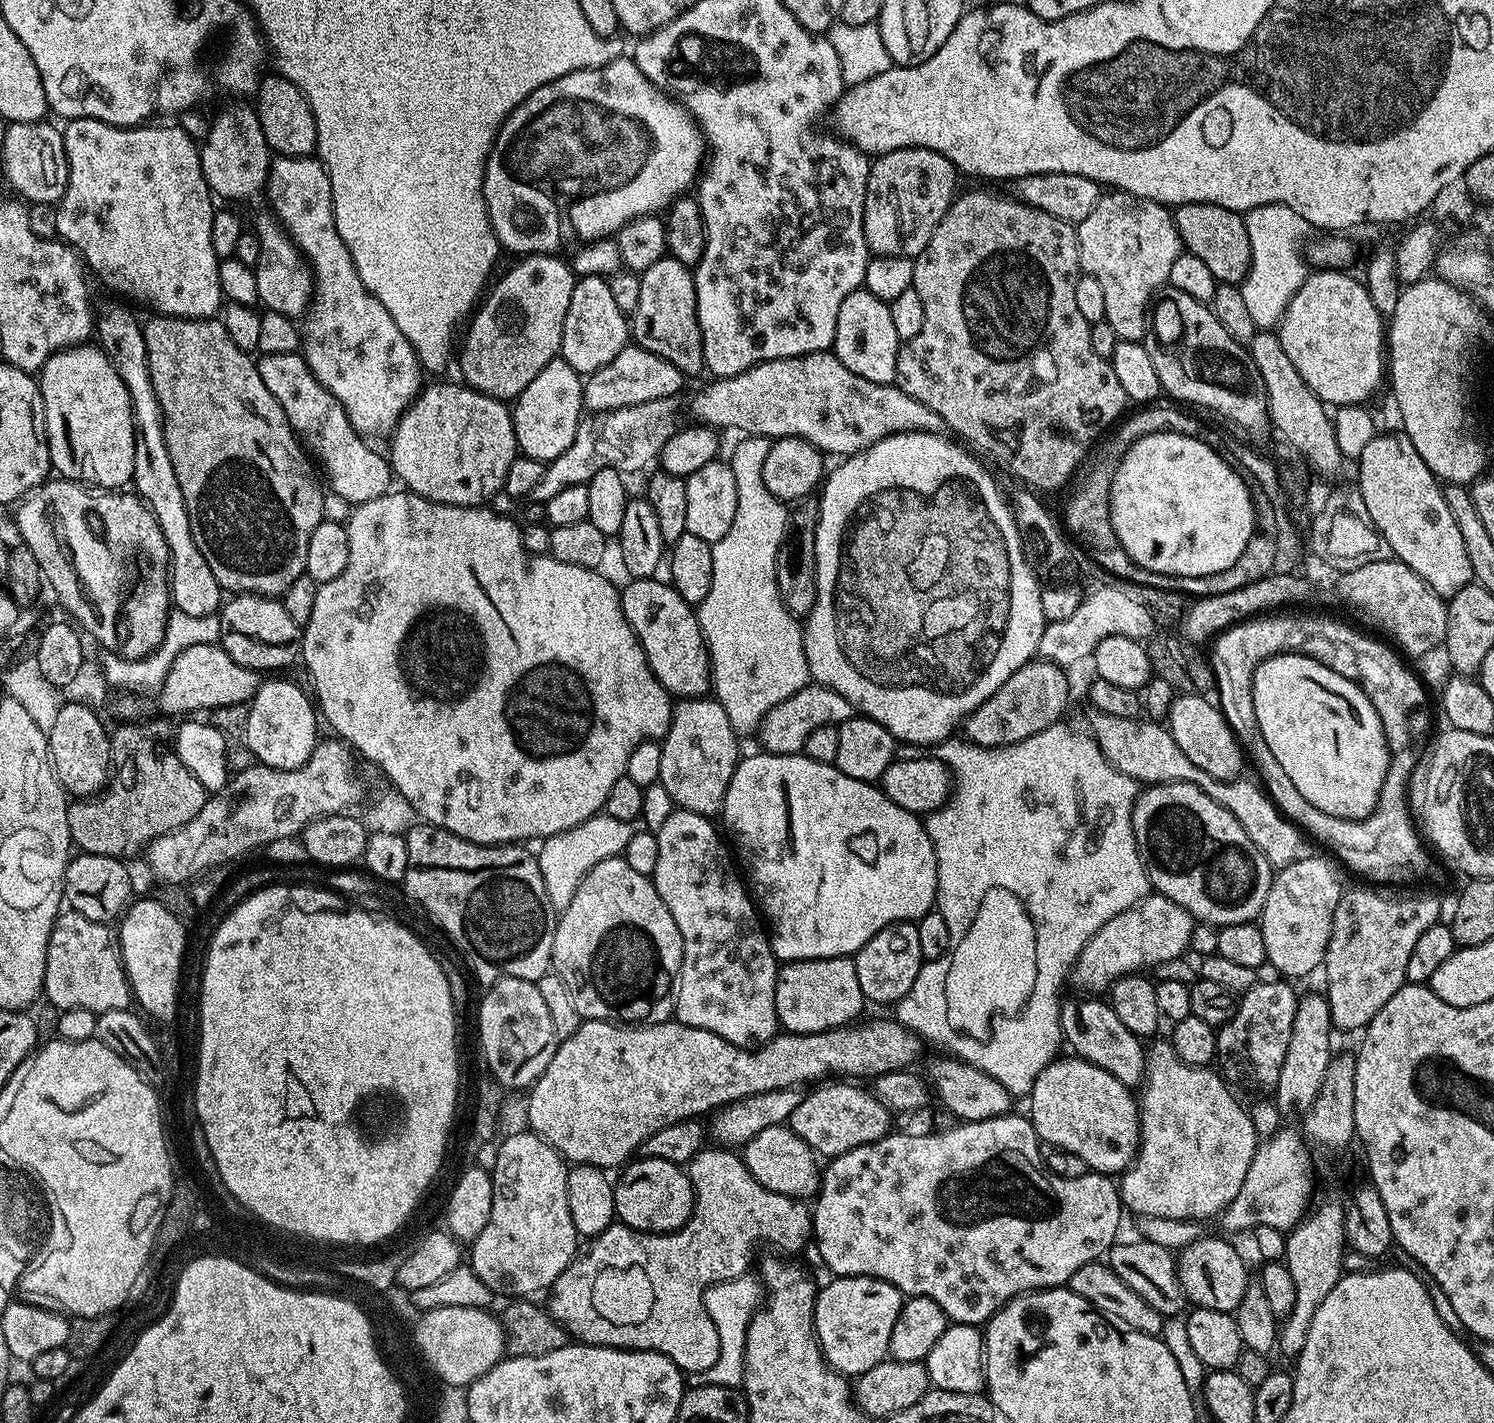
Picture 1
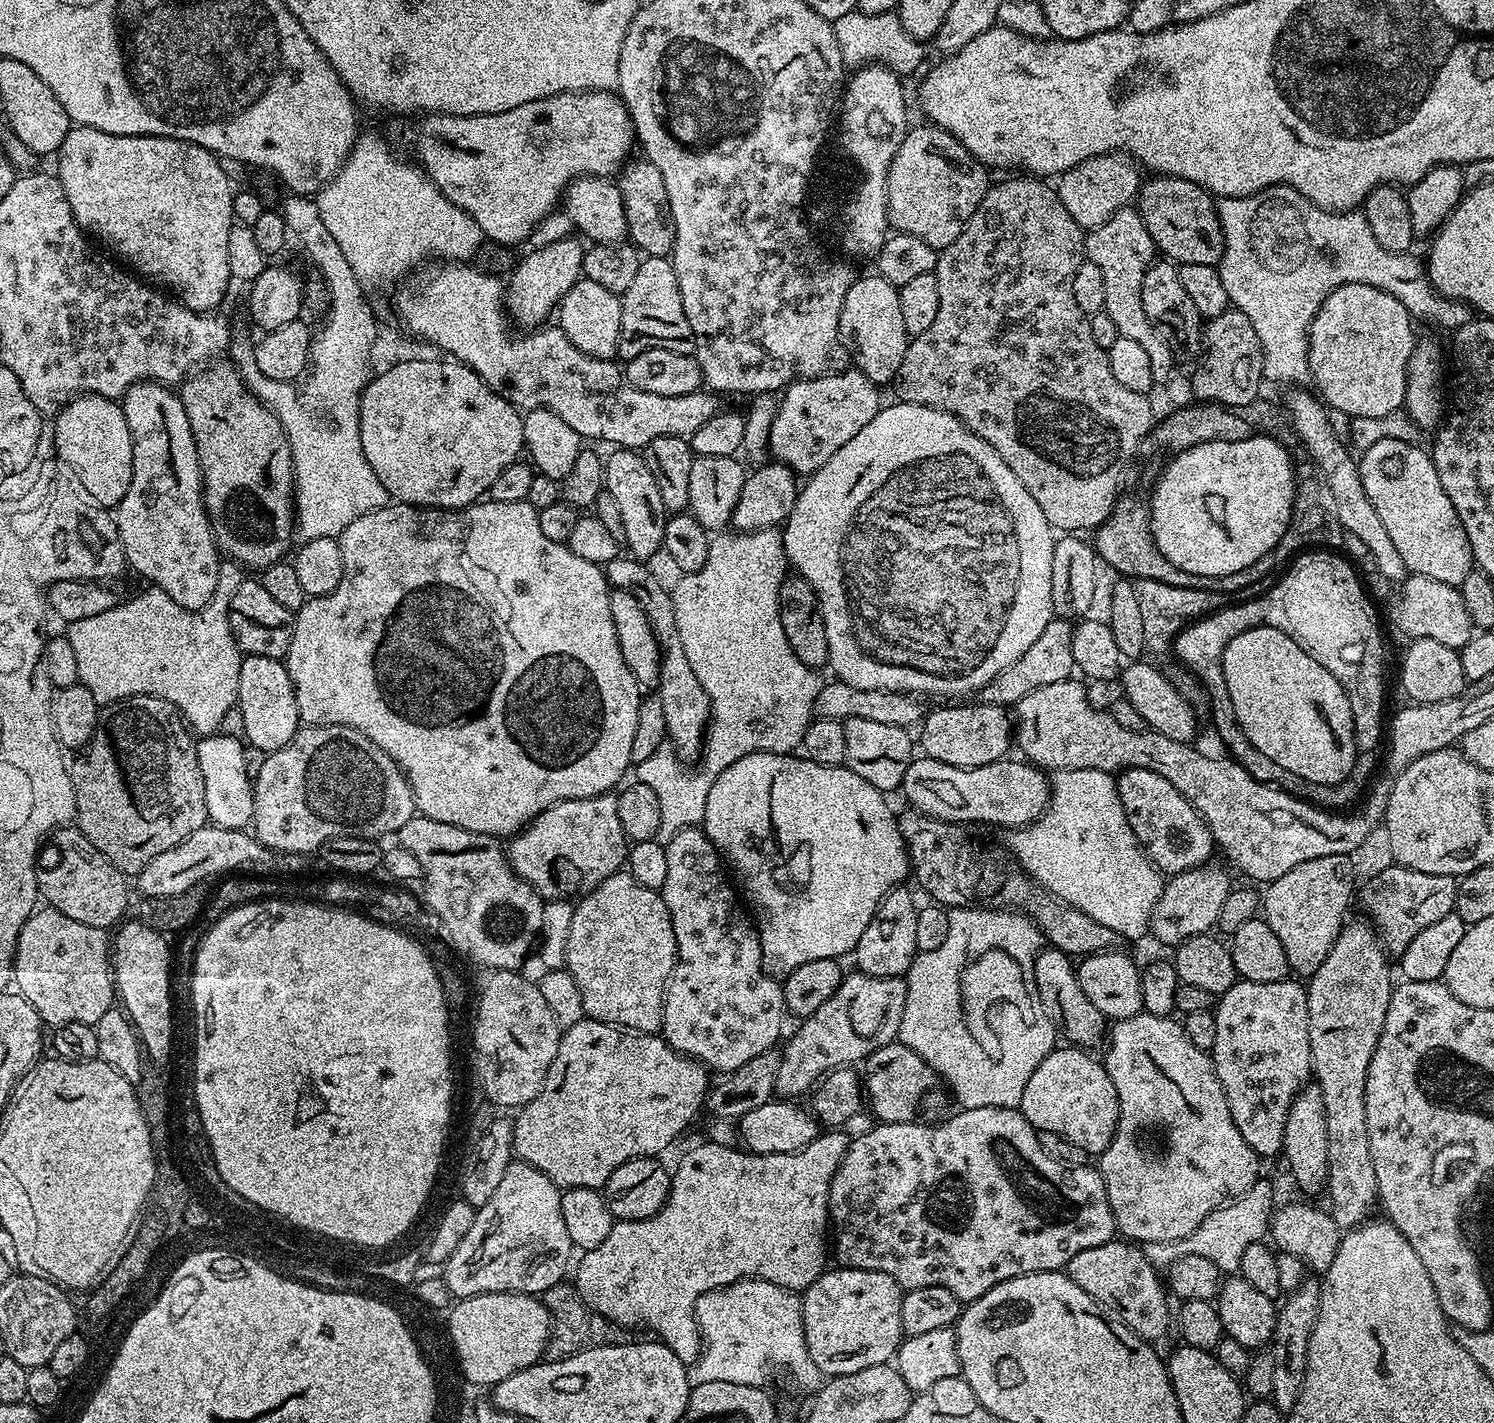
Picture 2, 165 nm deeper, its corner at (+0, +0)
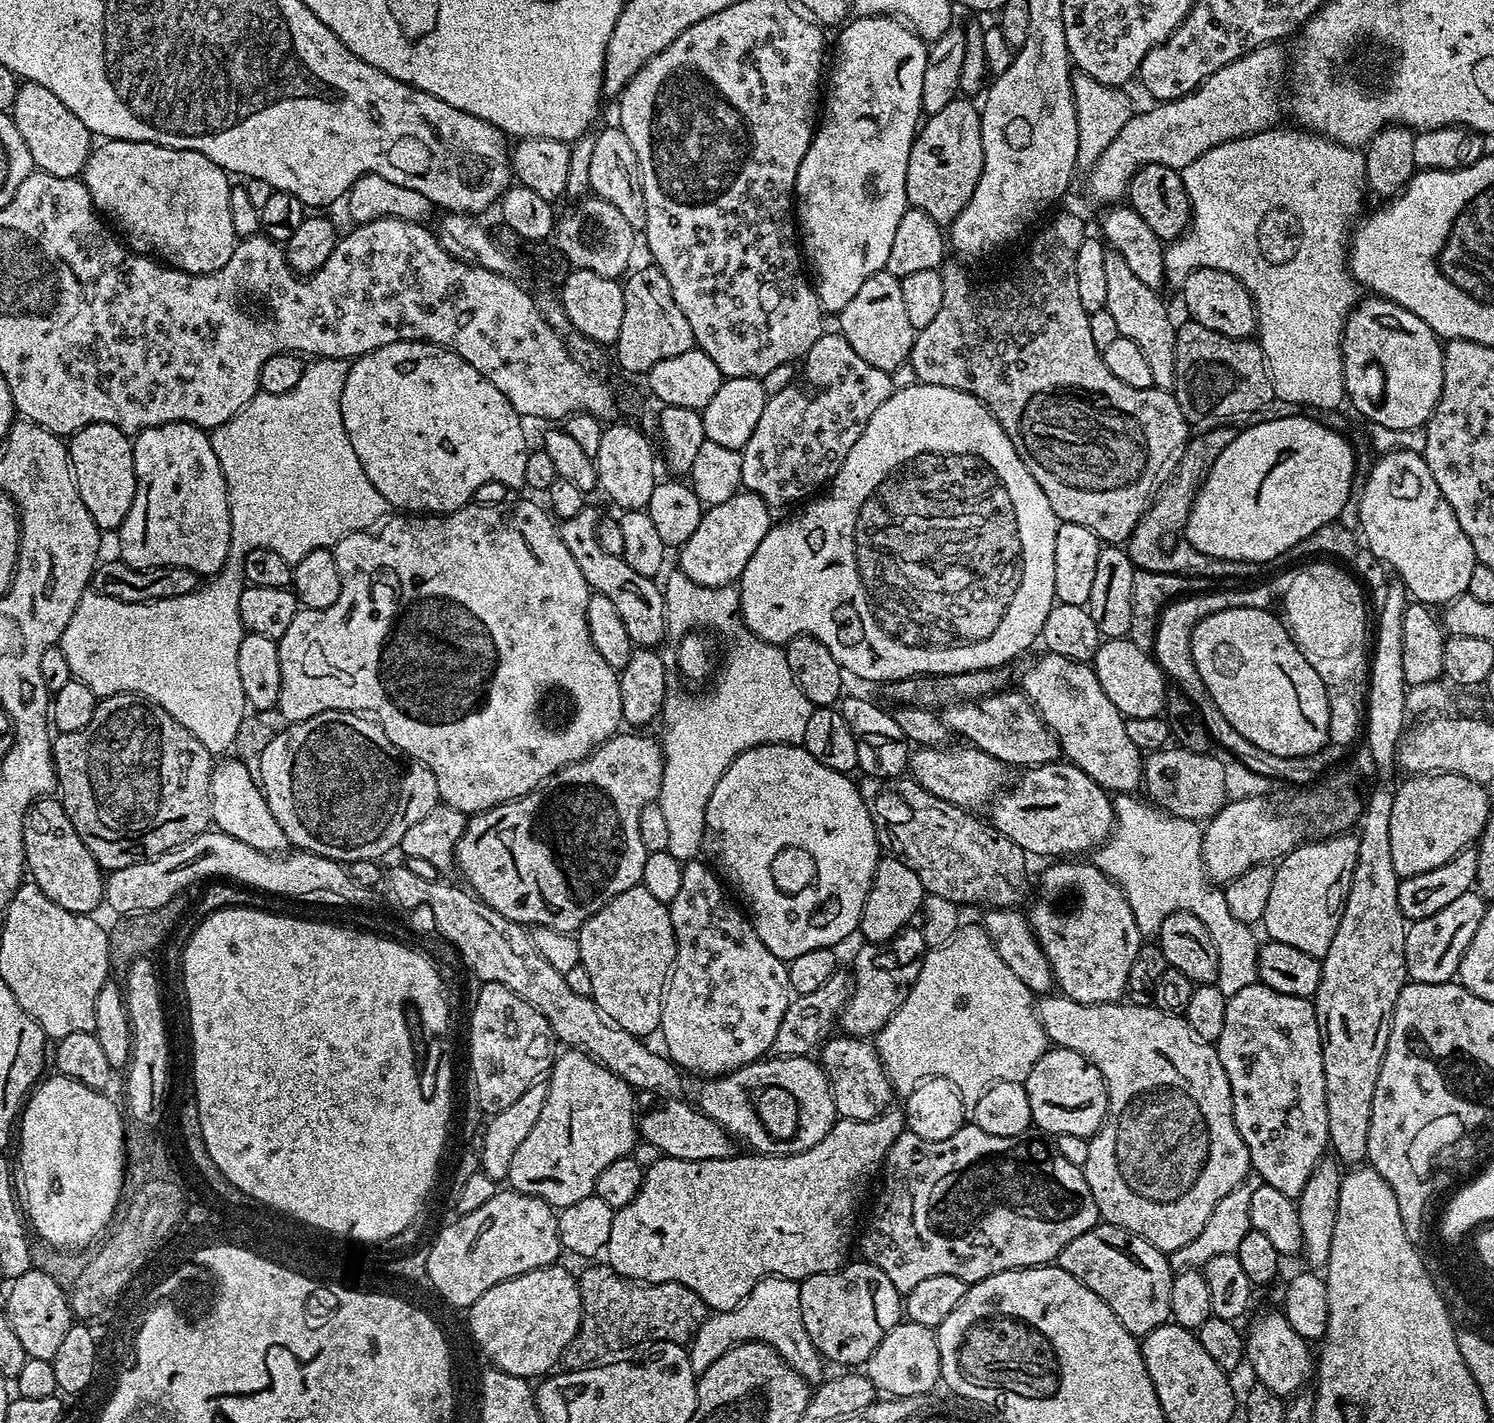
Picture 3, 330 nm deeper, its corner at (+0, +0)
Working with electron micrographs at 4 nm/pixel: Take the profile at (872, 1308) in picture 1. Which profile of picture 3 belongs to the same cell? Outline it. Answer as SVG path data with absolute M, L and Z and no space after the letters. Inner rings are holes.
M848 1262L837 1272L814 1274L799 1281L802 1322L806 1326L806 1334L810 1334L810 1342L814 1342L825 1361L848 1364L844 1366L863 1365L874 1354L878 1342L882 1342L888 1331L902 1320L902 1293L894 1286L894 1282L890 1282L890 1278L886 1278L886 1274L878 1270L878 1266L867 1262L859 1263Z

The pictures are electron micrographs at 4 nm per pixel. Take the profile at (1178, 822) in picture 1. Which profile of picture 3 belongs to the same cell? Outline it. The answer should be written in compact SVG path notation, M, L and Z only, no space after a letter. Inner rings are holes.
M1043 655L1025 670L1019 687L1056 736L1063 759L1081 768L1109 794L1135 793L1144 774L1142 753L1126 735L1126 717L1106 698L1095 667L1083 660Z

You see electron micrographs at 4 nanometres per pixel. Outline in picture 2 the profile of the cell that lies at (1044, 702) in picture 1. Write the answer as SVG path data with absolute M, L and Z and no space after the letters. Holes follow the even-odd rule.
M952 702L949 708L936 708L927 713L923 717L922 723L919 725L918 731L920 731L920 740L918 736L918 744L920 744L924 749L922 749L923 755L934 758L938 762L946 762L946 766L958 766L959 768L977 768L978 766L990 766L990 762L998 762L999 760L1005 759L1009 755L1008 747L1011 749L1014 744L1014 728L1010 723L1010 712L1009 709L999 708L998 706L990 706L989 704L981 704L979 702L973 702L973 704L964 704L968 702Z

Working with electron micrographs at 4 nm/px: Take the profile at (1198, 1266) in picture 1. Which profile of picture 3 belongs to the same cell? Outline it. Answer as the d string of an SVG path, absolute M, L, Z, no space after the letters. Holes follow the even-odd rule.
M1276 1310L1266 1316L1260 1316L1252 1324L1252 1329L1247 1329L1244 1341L1247 1367L1252 1367L1255 1379L1265 1384L1274 1394L1285 1398L1301 1391L1304 1384L1314 1372L1314 1356L1308 1353L1309 1341L1298 1334L1294 1334L1294 1326L1286 1322L1283 1311Z

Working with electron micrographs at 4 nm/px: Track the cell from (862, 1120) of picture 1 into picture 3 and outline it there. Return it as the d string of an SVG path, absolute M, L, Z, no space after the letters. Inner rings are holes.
M672 1098L665 1108L656 1108L639 1117L638 1132L652 1148L657 1148L660 1156L670 1158L682 1158L690 1162L699 1160L721 1160L737 1155L738 1144L728 1135L716 1120L711 1120L706 1113L692 1108L684 1101L684 1098Z

